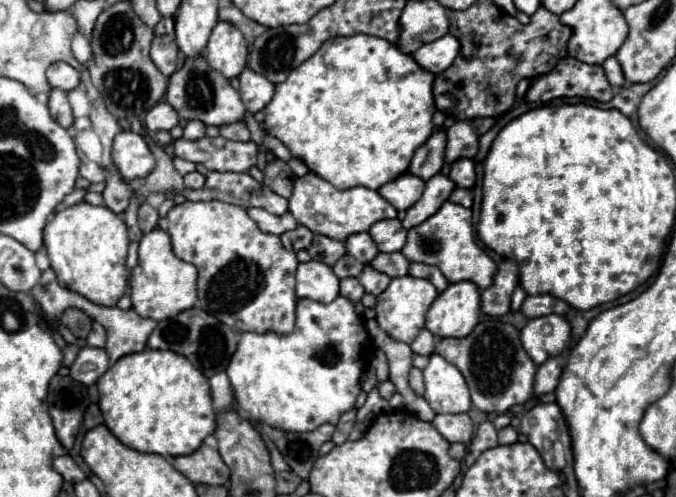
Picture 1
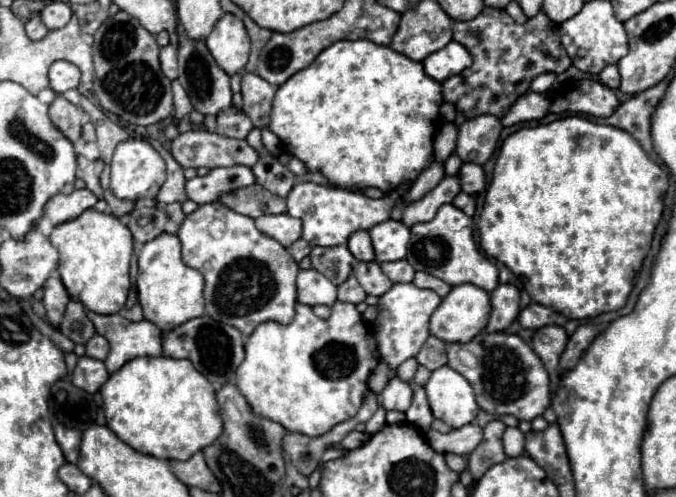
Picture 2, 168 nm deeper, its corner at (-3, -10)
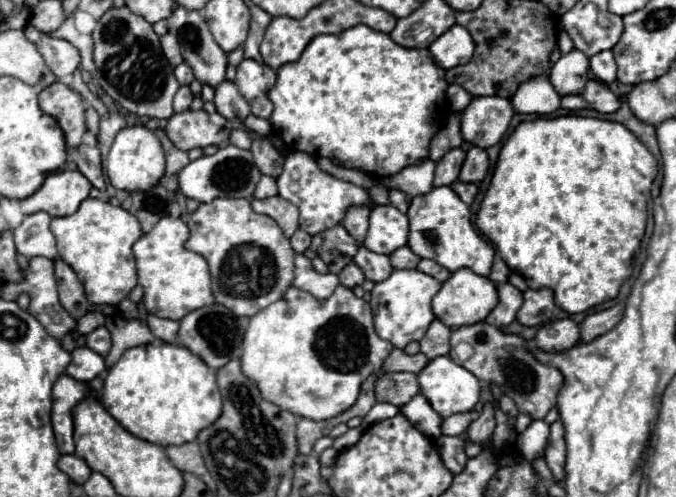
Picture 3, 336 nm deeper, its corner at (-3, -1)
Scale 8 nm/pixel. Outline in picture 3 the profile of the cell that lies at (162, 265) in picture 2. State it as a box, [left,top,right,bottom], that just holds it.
[133,216,213,320]

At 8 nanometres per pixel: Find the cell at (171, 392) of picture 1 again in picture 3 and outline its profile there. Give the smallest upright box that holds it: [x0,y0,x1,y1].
[101,344,223,446]

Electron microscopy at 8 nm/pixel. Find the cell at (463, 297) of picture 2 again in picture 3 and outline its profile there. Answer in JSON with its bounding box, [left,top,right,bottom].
[433,268,497,328]

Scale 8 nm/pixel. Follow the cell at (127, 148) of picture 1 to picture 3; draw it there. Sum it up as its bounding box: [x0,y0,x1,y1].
[107,124,165,192]

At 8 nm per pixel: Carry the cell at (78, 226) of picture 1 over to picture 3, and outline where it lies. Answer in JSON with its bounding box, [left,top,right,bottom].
[51,198,141,306]

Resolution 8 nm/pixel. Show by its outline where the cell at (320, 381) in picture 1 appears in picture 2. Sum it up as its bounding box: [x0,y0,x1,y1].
[237,301,379,437]

